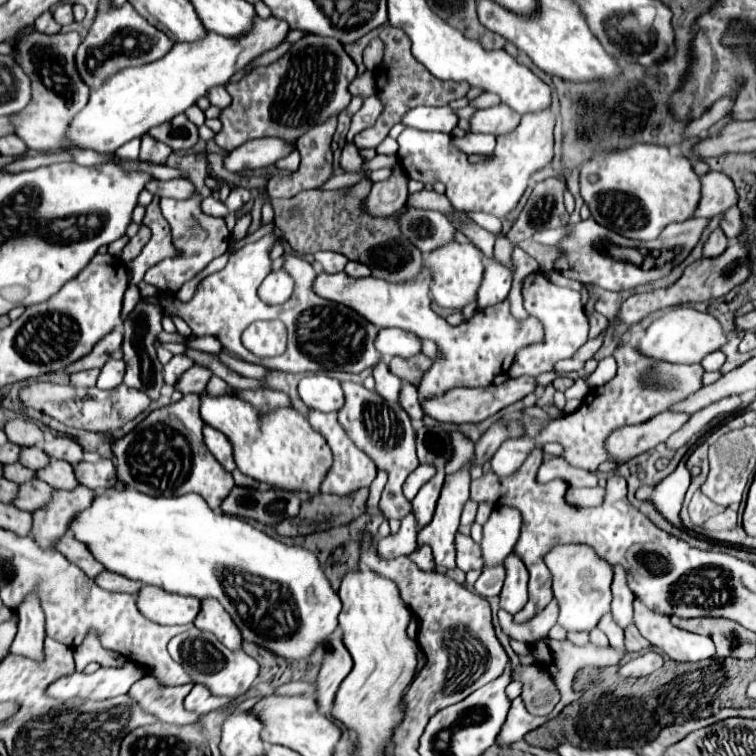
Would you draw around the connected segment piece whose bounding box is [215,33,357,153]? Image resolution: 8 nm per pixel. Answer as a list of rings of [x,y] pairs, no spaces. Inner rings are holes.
[[[309,33],[297,43],[293,43],[291,49],[269,67],[257,67],[251,73],[247,73],[239,83],[227,85],[227,91],[233,97],[233,101],[229,107],[221,109],[219,119],[223,123],[223,129],[215,135],[215,141],[227,153],[237,149],[245,141],[257,137],[283,137],[289,141],[297,141],[305,131],[309,131],[309,127],[323,123],[329,115],[335,115],[349,105],[351,93],[347,91],[347,87],[355,79],[355,75],[357,67],[353,59],[345,53],[341,43],[337,43],[337,39],[323,39]]]

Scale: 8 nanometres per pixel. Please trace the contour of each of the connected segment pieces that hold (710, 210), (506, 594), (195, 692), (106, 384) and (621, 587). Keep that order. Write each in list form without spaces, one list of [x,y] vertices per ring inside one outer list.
[[[709,171],[701,177],[701,199],[695,209],[695,217],[711,219],[715,215],[721,215],[725,207],[731,207],[737,203],[737,193],[733,187],[733,181],[719,171]]]
[[[511,553],[505,559],[505,569],[507,569],[507,579],[503,585],[503,591],[499,595],[499,605],[501,609],[505,609],[507,613],[515,615],[517,611],[521,611],[527,603],[527,567],[523,565],[523,561]]]
[[[195,685],[184,699],[184,707],[193,713],[209,713],[225,703],[229,703],[229,699],[215,697],[209,693],[207,687],[201,687],[201,685]]]
[[[109,359],[105,367],[101,369],[101,375],[97,379],[99,389],[113,389],[123,383],[123,373],[125,373],[125,361]]]
[[[615,567],[611,591],[613,591],[613,603],[611,603],[613,619],[619,627],[627,629],[629,625],[633,625],[633,593],[627,587],[623,567]]]

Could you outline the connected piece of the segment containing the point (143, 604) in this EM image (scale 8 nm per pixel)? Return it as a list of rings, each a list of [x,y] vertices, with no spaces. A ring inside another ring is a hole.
[[[151,585],[139,591],[139,611],[161,625],[189,625],[201,611],[201,601],[179,593],[169,593]]]

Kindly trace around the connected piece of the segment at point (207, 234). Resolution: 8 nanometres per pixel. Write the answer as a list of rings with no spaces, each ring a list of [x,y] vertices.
[[[193,193],[189,199],[161,199],[161,211],[167,223],[171,225],[171,237],[173,237],[173,247],[177,249],[175,257],[163,259],[157,265],[153,265],[145,273],[145,283],[155,285],[163,295],[175,295],[183,283],[199,275],[215,257],[223,255],[229,247],[229,229],[225,225],[225,219],[217,219],[211,215],[205,215],[201,209],[201,195]]]

